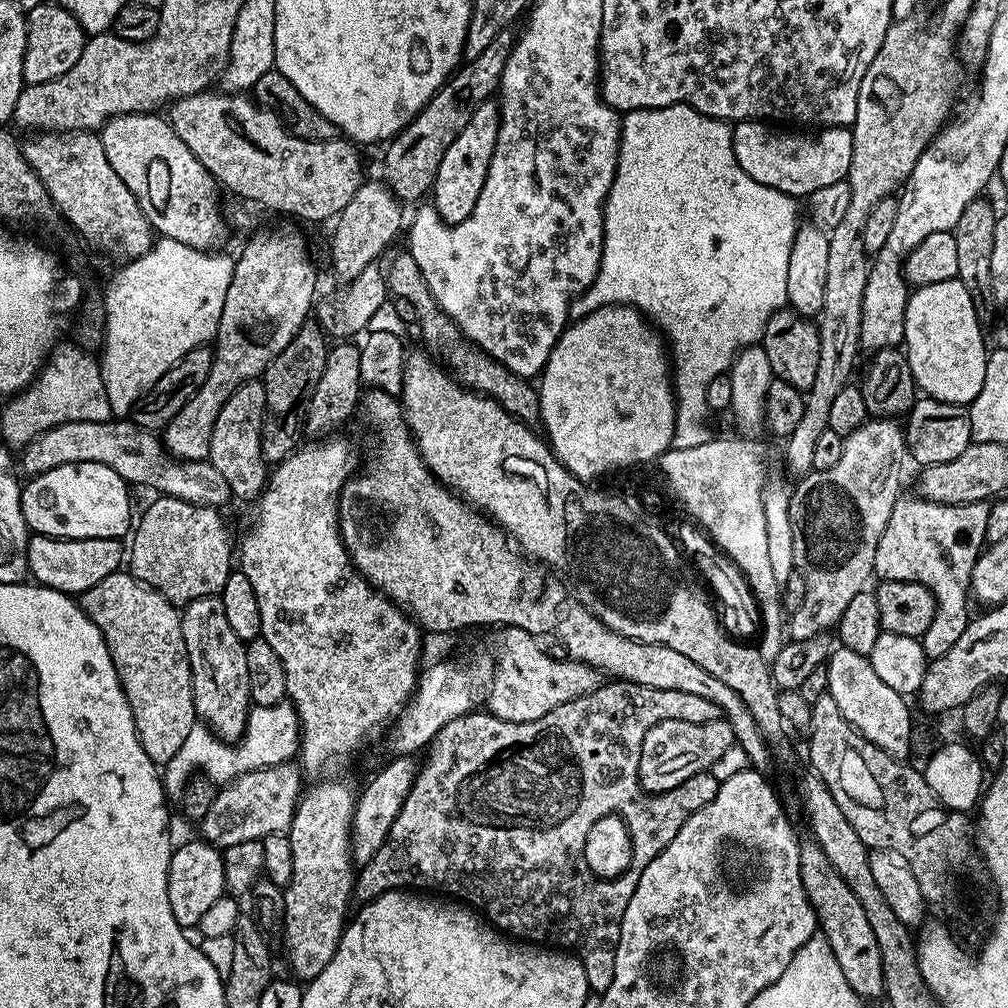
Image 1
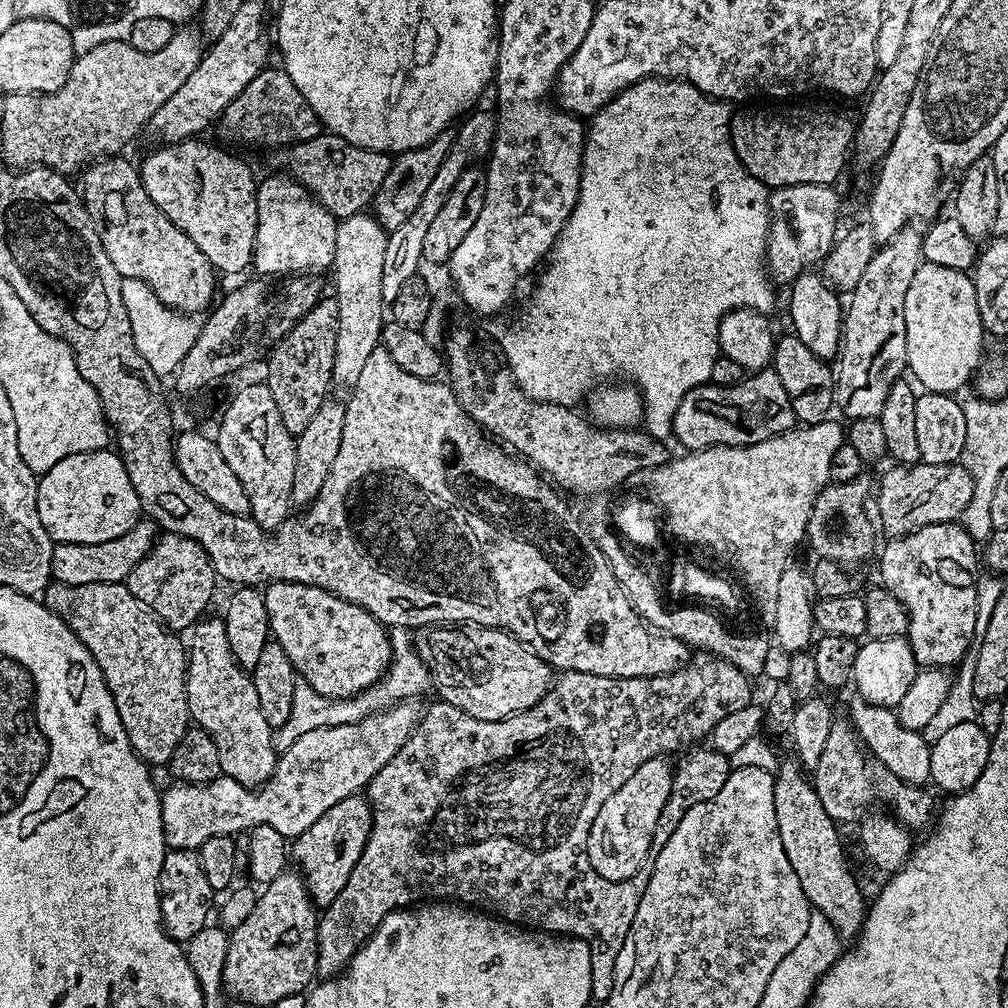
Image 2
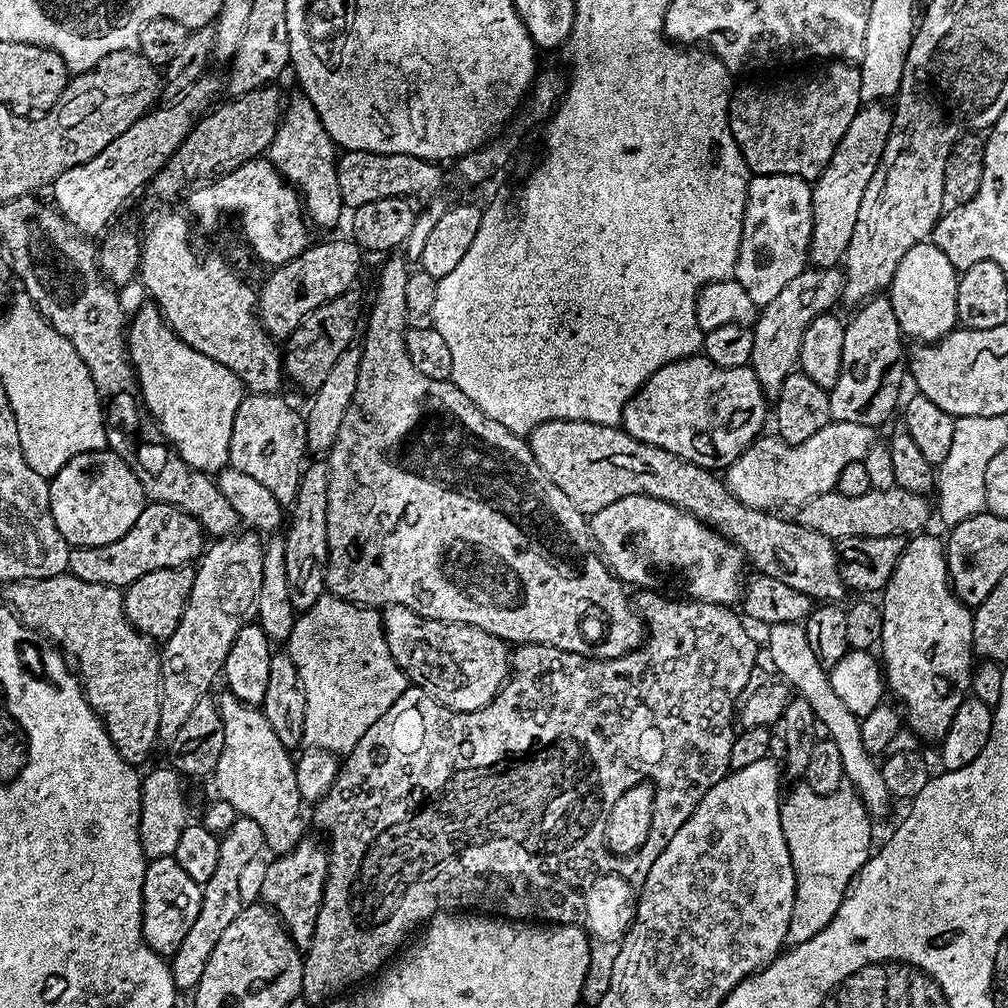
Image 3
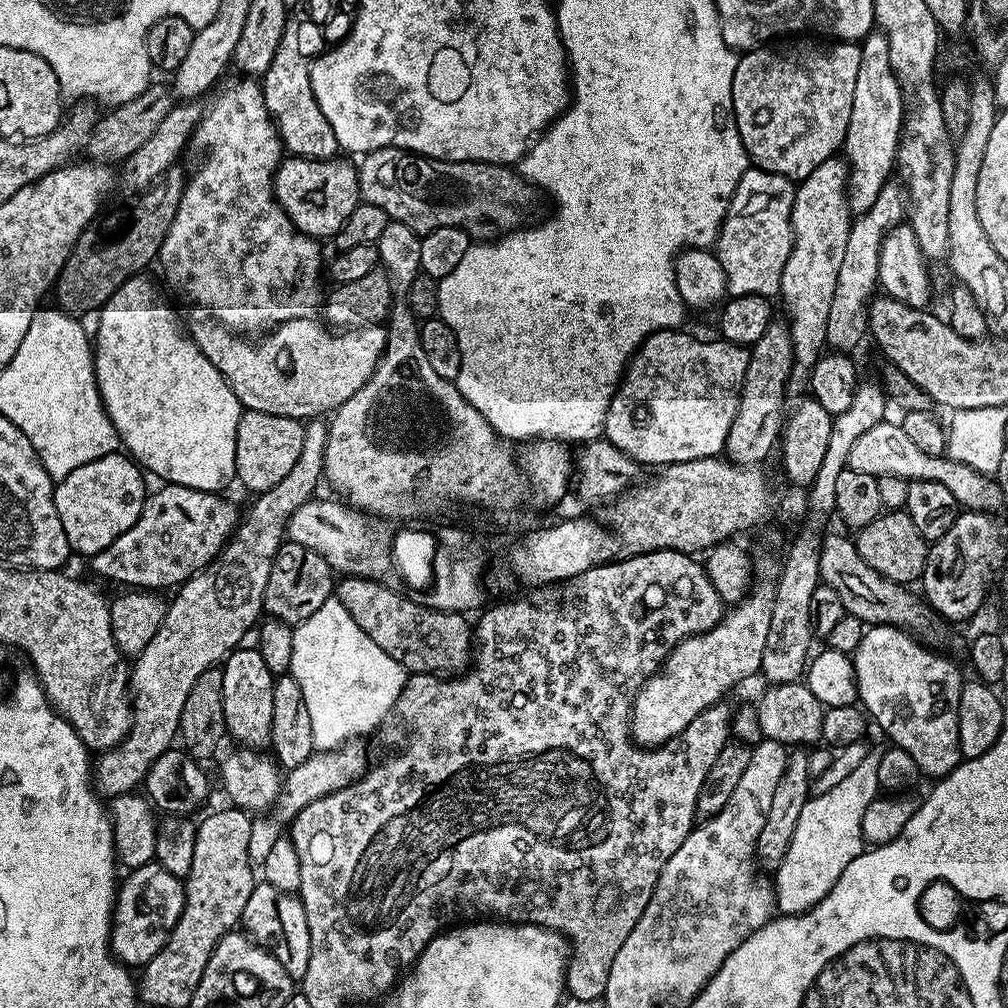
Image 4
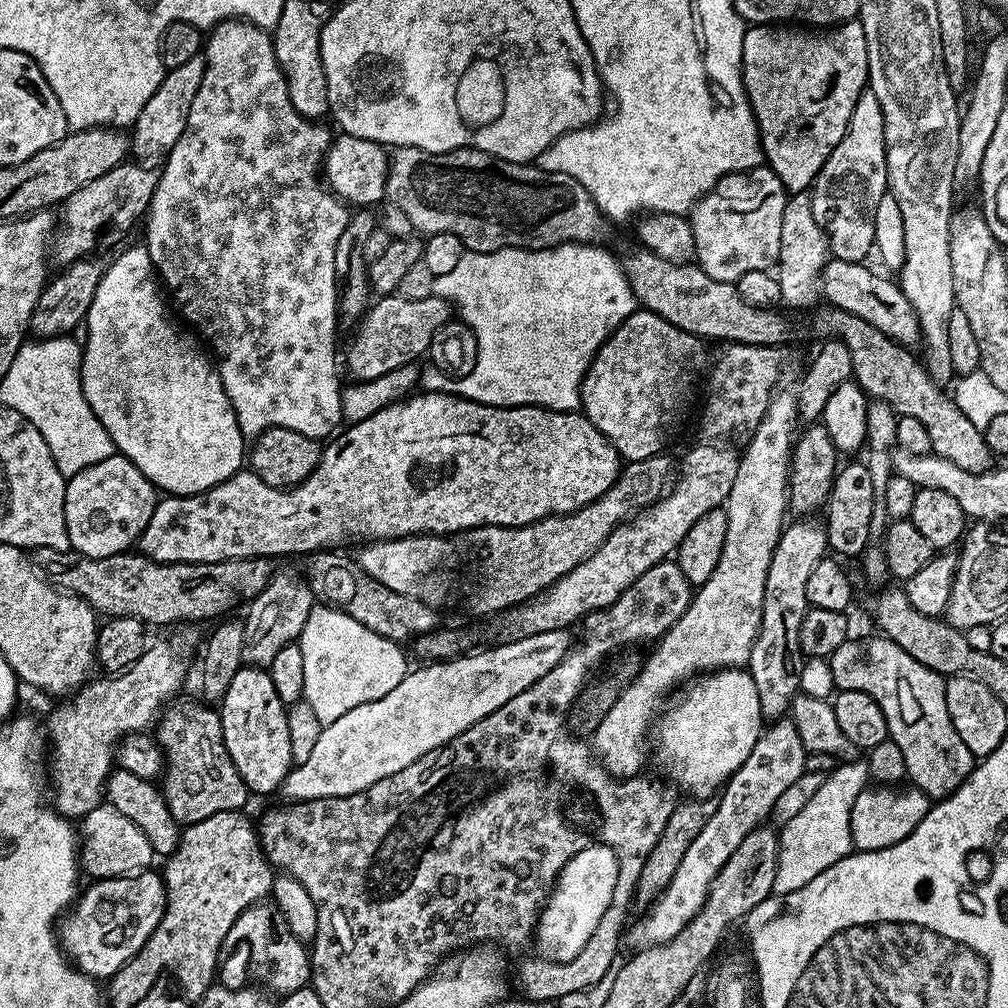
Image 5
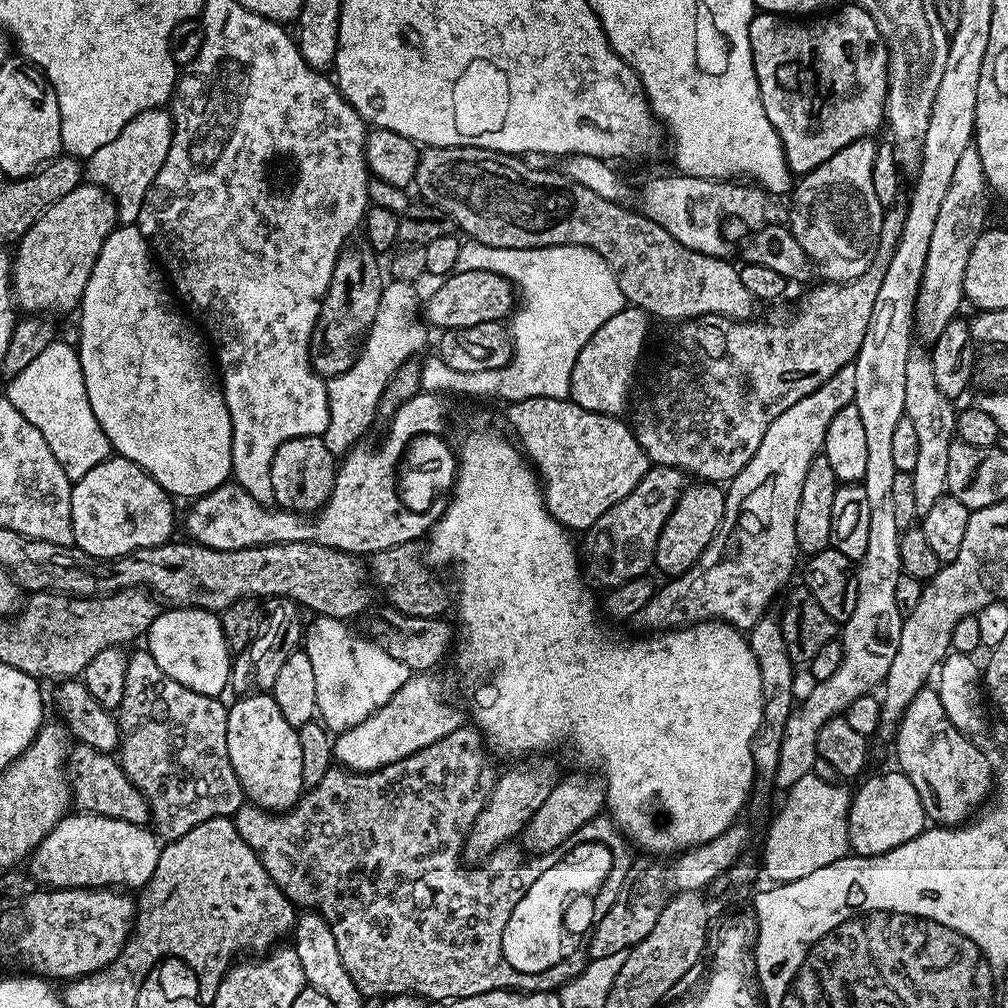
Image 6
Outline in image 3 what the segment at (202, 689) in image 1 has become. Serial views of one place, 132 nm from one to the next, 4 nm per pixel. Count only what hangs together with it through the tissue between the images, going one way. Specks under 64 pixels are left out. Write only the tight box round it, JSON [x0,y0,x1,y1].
[210,690,306,854]

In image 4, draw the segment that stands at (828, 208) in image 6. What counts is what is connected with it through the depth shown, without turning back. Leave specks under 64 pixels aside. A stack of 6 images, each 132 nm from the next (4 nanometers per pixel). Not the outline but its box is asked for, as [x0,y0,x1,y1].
[843,31,904,214]

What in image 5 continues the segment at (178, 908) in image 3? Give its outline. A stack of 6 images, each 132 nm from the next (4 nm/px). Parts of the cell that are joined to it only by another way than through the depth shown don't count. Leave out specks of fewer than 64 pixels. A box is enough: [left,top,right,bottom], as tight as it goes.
[58,870,166,982]

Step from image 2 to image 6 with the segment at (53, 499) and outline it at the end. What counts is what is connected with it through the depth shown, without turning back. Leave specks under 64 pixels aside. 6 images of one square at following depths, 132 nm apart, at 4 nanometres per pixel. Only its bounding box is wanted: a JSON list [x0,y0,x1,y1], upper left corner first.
[72,454,178,560]

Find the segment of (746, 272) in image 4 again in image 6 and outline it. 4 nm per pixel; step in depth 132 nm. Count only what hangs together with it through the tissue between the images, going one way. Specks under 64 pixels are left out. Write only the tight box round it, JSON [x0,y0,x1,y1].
[644,176,768,257]

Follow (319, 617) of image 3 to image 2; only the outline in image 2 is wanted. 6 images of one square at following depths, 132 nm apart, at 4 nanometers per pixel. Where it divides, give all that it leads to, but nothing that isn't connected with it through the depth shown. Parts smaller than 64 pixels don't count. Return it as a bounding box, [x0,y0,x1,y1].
[272,628,429,753]

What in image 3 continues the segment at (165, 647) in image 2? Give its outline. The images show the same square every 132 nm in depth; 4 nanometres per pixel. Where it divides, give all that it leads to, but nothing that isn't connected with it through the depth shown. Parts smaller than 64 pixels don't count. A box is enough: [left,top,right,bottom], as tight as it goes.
[3,574,160,764]

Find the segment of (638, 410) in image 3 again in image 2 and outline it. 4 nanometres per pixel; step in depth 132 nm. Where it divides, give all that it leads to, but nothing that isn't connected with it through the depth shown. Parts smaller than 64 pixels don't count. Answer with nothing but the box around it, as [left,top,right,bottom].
[672,366,798,452]

